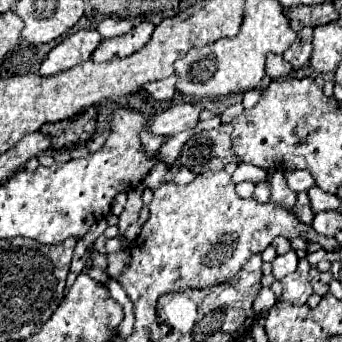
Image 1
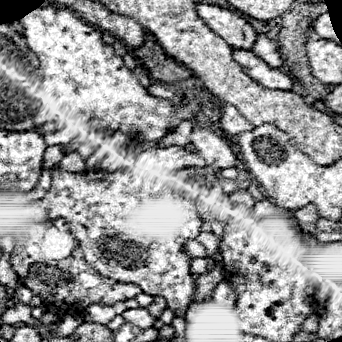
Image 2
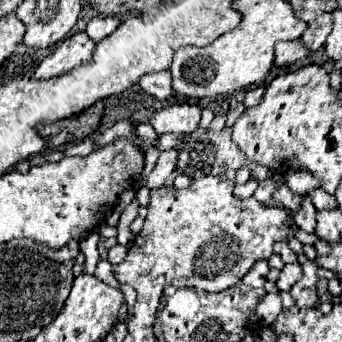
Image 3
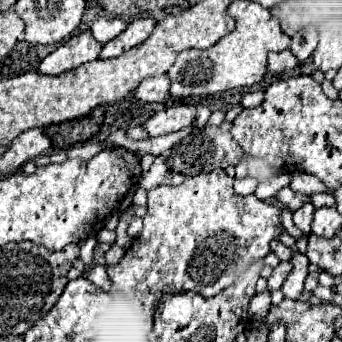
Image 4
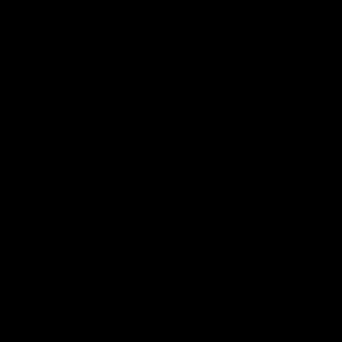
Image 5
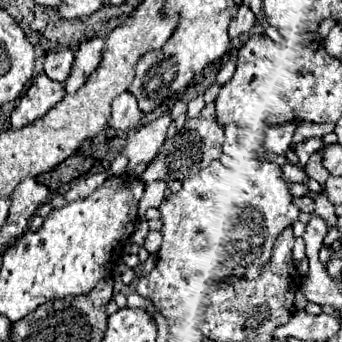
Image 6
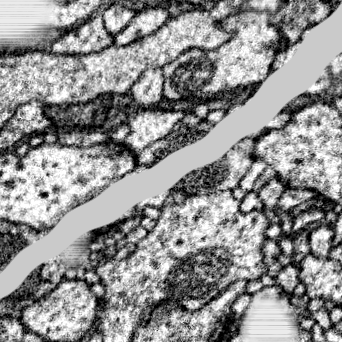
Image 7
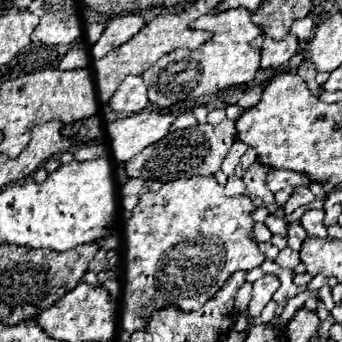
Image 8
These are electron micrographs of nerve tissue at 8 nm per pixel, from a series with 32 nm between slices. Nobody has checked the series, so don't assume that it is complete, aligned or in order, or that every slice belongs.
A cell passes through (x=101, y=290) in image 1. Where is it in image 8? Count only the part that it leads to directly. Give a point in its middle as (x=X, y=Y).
(x=86, y=316)

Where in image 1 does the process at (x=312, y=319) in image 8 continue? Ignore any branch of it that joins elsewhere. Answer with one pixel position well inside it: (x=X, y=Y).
(x=298, y=336)

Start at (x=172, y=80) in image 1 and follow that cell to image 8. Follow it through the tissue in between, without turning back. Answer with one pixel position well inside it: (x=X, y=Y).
(x=130, y=99)

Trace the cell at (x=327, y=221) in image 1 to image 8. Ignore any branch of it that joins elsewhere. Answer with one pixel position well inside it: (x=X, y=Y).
(x=313, y=221)

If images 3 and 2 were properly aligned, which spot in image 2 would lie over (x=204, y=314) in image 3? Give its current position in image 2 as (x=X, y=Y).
(x=59, y=264)

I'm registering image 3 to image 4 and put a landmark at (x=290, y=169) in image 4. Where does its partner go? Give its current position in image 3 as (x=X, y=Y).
(x=288, y=168)

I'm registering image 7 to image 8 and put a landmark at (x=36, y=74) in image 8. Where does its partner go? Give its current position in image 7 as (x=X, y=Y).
(x=28, y=54)

